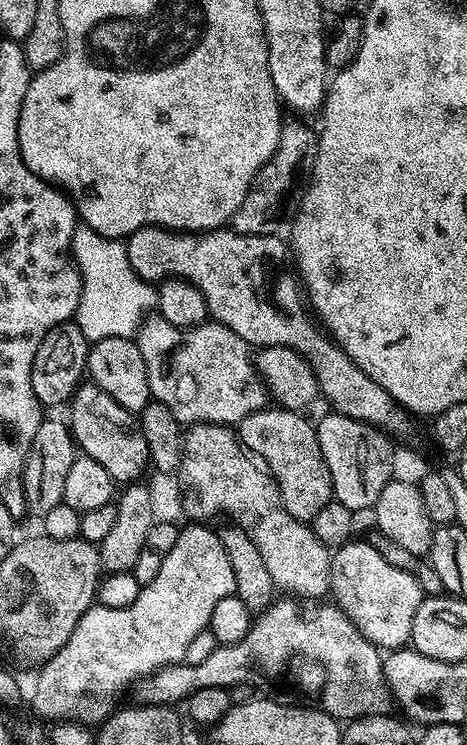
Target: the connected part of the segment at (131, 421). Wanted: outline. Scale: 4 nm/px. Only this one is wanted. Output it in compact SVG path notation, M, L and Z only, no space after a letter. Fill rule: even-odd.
M84 382L73 392L70 407L70 427L77 449L83 455L94 458L94 462L98 462L102 470L111 474L113 481L120 483L121 480L121 485L127 486L139 481L144 471L149 471L148 447L139 419L118 402L114 402L110 394L102 391L97 384Z

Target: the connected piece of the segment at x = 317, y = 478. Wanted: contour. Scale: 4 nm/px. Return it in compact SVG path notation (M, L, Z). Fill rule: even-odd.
M265 406L246 414L238 425L241 444L262 461L276 479L282 502L294 518L311 522L314 514L333 499L330 470L322 458L313 421L291 408ZM272 407L272 408L271 408Z

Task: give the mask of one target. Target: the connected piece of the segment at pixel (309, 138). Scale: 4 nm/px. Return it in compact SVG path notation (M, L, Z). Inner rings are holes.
M294 118L289 122L281 123L278 148L258 170L252 179L250 190L232 215L230 227L234 232L254 234L255 236L275 236L280 228L289 223L298 211L297 200L302 192L306 174L311 173L312 164L318 154L318 132L315 127L307 128L303 119ZM301 183L301 184L300 184Z

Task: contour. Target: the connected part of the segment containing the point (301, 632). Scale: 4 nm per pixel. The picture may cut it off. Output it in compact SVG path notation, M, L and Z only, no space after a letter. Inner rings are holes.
M276 598L264 612L257 615L252 622L252 629L242 638L242 642L233 644L217 644L214 654L209 654L197 664L167 664L148 676L141 676L131 689L137 705L163 704L176 706L187 701L198 690L206 690L206 686L218 686L231 689L235 684L259 685L261 680L280 692L289 692L297 701L308 706L315 706L321 712L330 714L338 722L361 720L364 716L383 716L391 713L394 701L389 693L388 685L384 681L384 661L381 649L367 640L346 618L343 610L335 603L324 602L319 606L312 606L309 612L303 612L301 605L292 598Z

